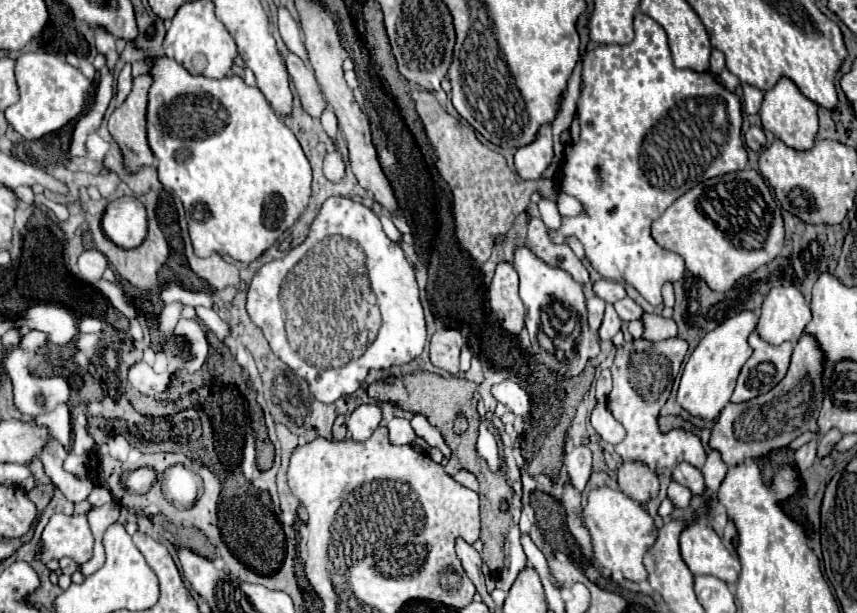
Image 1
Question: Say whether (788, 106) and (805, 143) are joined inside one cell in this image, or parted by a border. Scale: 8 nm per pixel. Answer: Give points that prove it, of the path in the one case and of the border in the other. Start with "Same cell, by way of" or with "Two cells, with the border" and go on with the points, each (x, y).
Same cell, by way of (801, 122)

